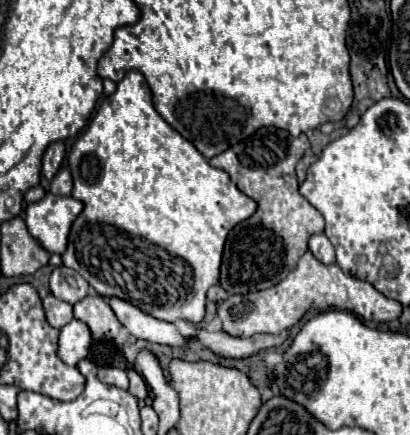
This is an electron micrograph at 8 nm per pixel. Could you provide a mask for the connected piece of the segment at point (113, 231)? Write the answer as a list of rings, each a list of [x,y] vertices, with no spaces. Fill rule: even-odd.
[[[130,71],[118,85],[116,91],[106,97],[102,101],[102,105],[98,107],[94,119],[90,121],[90,125],[86,127],[86,131],[74,141],[70,155],[68,155],[68,167],[74,179],[74,189],[72,189],[72,197],[80,199],[84,203],[82,213],[74,219],[72,229],[70,229],[70,237],[68,237],[68,247],[62,253],[62,261],[66,267],[74,269],[76,273],[80,273],[88,285],[104,299],[110,297],[118,297],[122,301],[128,301],[132,305],[136,305],[140,311],[162,319],[162,321],[176,321],[176,319],[184,319],[190,321],[194,325],[198,325],[204,317],[204,305],[206,305],[206,291],[218,283],[218,275],[220,275],[220,259],[222,259],[222,251],[224,251],[224,243],[226,237],[230,233],[230,229],[248,219],[254,211],[256,211],[256,201],[252,201],[248,195],[240,193],[236,189],[236,185],[230,181],[228,173],[222,169],[216,169],[208,163],[208,159],[202,157],[202,153],[188,141],[184,139],[176,129],[172,129],[154,109],[152,105],[152,95],[148,89],[148,83],[144,81],[144,77],[138,71]]]

